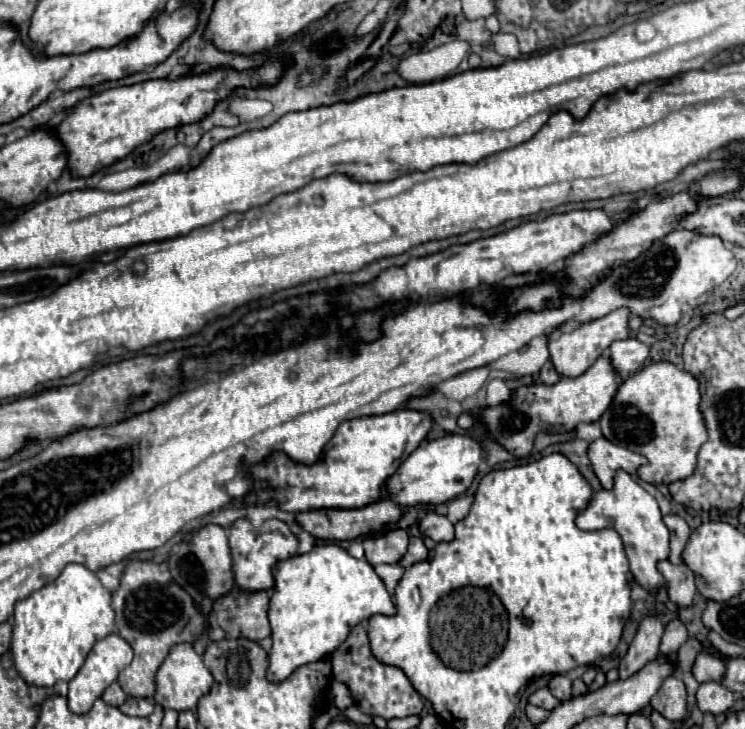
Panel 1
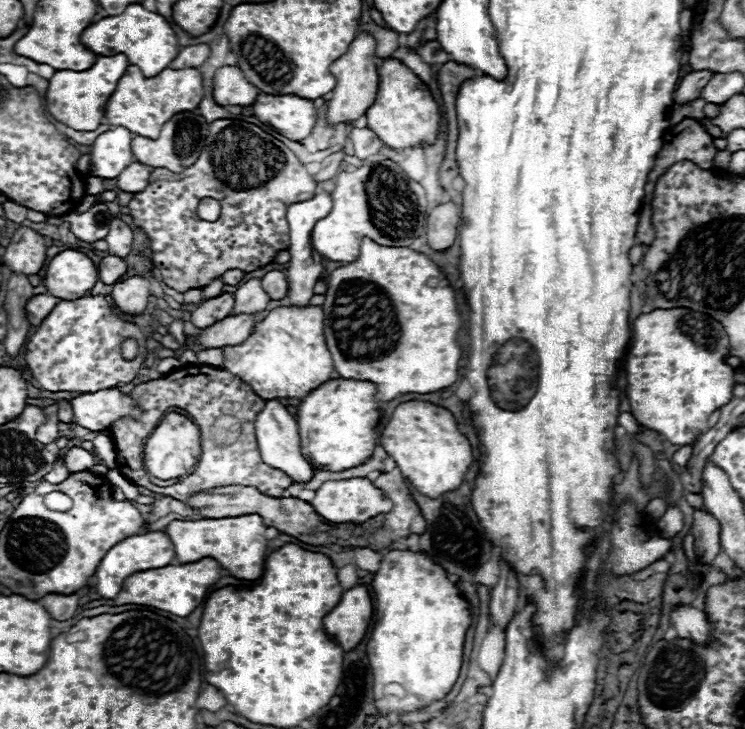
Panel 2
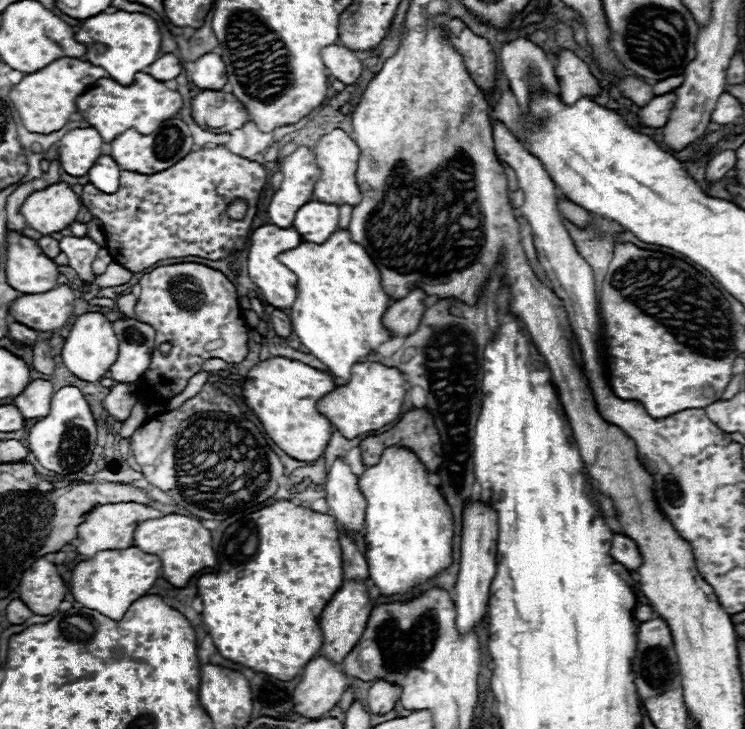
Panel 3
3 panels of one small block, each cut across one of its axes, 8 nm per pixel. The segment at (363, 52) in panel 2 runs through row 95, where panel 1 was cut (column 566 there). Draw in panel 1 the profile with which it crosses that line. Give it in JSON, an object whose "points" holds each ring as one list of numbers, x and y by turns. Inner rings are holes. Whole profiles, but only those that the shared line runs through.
{"points":[[620,308,620,310,614,310,610,314,606,314,604,318,600,320,594,320,592,324,584,324,576,330,570,330,570,332,562,332,558,336,554,336,550,342,548,342,548,352,550,352,550,360,556,368,556,372,560,376,580,376,584,374,594,362,596,358,614,342,614,340,620,340,624,336,630,336,628,332,628,310,626,308]]}

